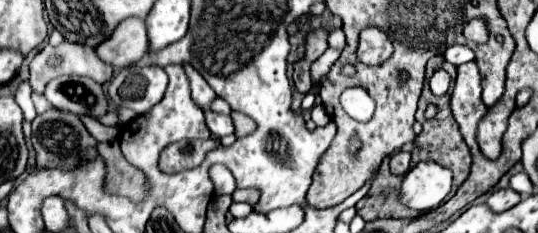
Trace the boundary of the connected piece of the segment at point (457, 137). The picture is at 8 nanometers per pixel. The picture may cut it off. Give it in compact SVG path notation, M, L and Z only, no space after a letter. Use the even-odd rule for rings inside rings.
M422 91L422 97L420 97L420 103L418 103L418 111L416 111L416 121L422 123L422 133L416 137L416 143L422 145L424 149L424 155L420 159L432 159L432 161L438 161L442 163L444 167L452 169L454 171L454 189L456 191L464 179L468 177L470 173L470 165L472 165L472 155L470 155L470 149L466 147L460 131L458 131L458 123L454 121L452 117L452 109L450 109L450 93L442 95L442 97L434 97L430 91ZM428 105L436 105L438 107L438 113L434 119L426 119L424 117L424 111Z

